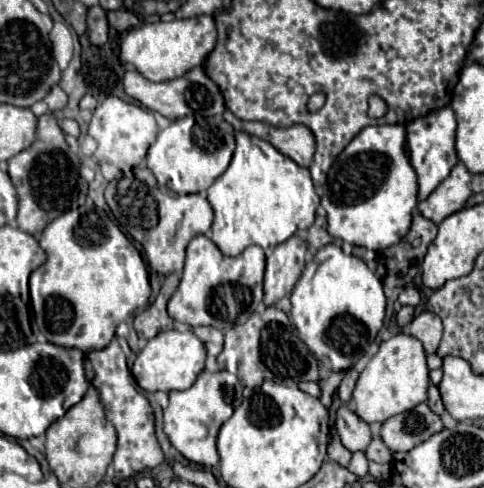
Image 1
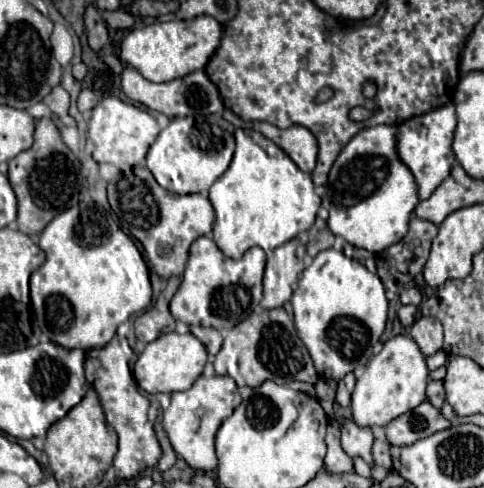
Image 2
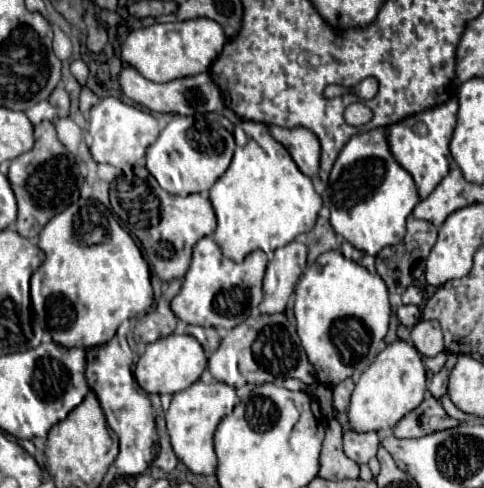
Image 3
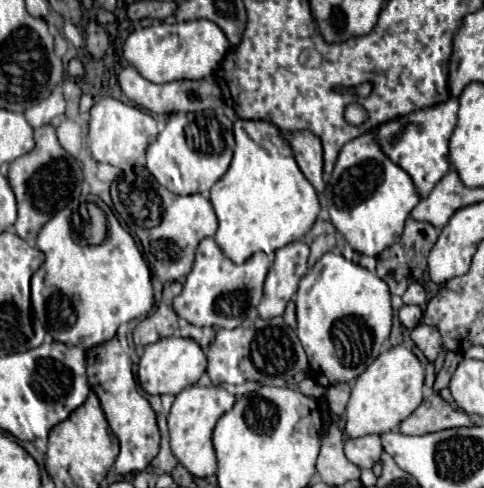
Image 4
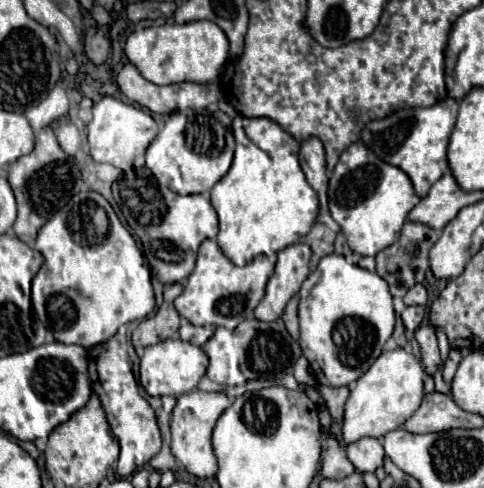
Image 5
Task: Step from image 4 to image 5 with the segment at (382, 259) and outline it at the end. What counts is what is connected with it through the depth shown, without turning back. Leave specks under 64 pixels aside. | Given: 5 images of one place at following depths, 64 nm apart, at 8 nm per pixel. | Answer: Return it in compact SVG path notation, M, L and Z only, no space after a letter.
M408 220L404 224L402 234L396 240L396 244L392 244L390 248L382 250L376 256L376 274L388 282L392 296L404 296L414 284L424 280L424 274L430 268L428 254L436 240L438 240L438 232L434 228L428 228L426 224L416 224L416 222Z

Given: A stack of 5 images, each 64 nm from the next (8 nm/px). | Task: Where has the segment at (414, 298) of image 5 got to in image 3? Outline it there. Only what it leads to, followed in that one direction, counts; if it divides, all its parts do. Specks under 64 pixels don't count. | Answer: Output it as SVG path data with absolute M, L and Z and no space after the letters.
M410 286L404 294L402 294L402 302L404 304L416 304L416 306L420 306L422 304L422 290L420 288L416 288L416 286Z

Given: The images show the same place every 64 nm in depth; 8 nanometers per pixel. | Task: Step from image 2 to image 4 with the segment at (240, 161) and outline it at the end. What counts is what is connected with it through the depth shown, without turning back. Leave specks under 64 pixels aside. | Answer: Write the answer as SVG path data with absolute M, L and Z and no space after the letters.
M238 120L234 124L234 136L236 136L236 148L232 164L228 172L210 190L210 202L220 222L218 246L236 264L242 264L254 252L266 252L268 258L272 260L278 248L302 238L312 228L320 212L320 200L314 186L300 172L288 142L280 138L280 132L274 124L264 120Z

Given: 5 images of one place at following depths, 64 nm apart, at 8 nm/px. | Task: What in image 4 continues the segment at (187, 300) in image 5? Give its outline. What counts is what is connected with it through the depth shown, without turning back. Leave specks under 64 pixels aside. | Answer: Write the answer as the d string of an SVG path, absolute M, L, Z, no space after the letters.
M204 238L196 248L196 260L184 282L184 288L174 298L174 310L180 318L194 326L214 326L228 330L236 328L244 318L254 316L262 298L262 284L268 268L270 260L264 252L256 252L244 264L234 264L222 254L214 238Z

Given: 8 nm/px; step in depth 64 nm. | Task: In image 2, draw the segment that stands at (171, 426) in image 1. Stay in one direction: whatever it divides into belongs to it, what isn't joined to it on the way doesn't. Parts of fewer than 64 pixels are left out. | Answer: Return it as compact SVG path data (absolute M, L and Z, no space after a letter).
M200 376L192 388L184 392L174 392L168 410L164 412L164 430L172 442L176 454L180 454L192 468L212 472L218 466L214 436L220 424L232 416L234 410L236 382L230 376Z

